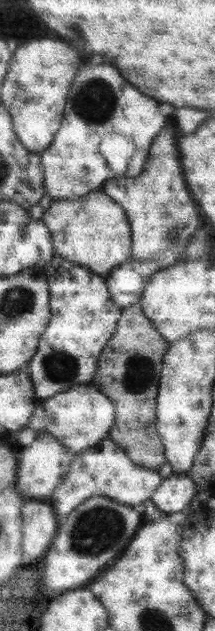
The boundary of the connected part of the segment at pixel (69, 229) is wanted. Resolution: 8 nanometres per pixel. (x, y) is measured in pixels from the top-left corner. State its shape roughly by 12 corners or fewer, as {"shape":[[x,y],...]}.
{"shape":[[101,189],[52,200],[53,254],[103,279],[133,256],[125,212]]}

